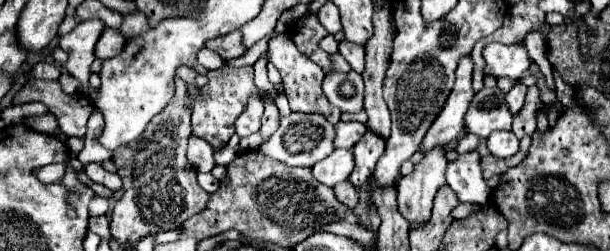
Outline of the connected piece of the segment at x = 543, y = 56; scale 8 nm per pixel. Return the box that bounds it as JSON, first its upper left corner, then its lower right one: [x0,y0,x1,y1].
[523,30,555,88]

